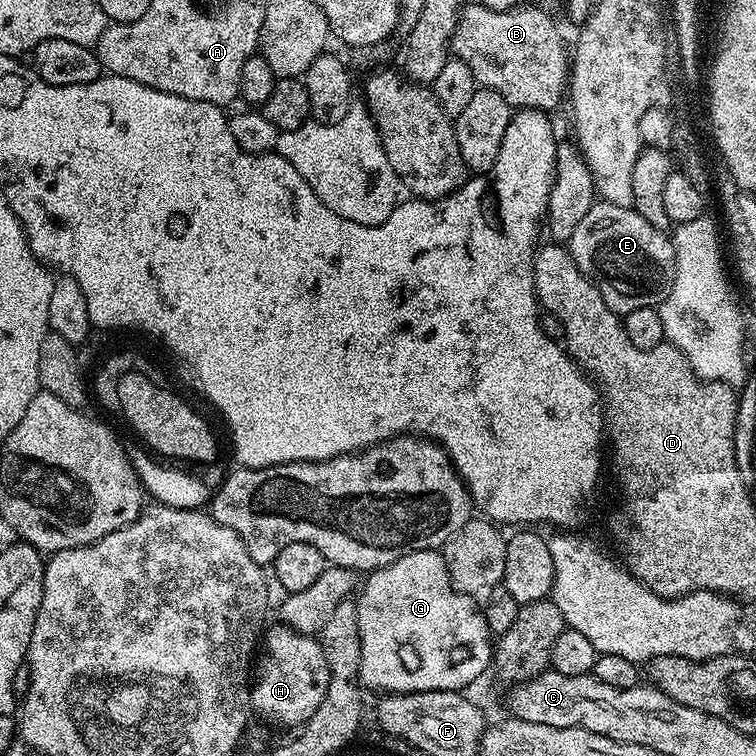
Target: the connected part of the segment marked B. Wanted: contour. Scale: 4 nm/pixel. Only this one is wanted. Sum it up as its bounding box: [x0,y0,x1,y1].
[450,2,570,114]

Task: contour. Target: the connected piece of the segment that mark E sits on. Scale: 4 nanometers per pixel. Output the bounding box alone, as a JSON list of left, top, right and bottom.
[570,204,675,314]

